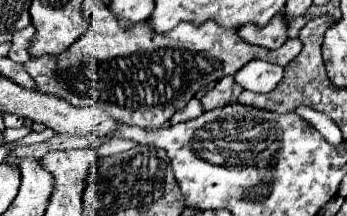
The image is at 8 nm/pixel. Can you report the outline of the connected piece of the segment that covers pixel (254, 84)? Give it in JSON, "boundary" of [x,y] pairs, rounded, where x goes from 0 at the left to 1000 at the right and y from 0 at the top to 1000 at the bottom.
{"boundary":[[[723,278],[689,343],[677,352],[683,389],[723,426],[781,426],[816,370],[816,306],[764,287],[764,278]]]}

